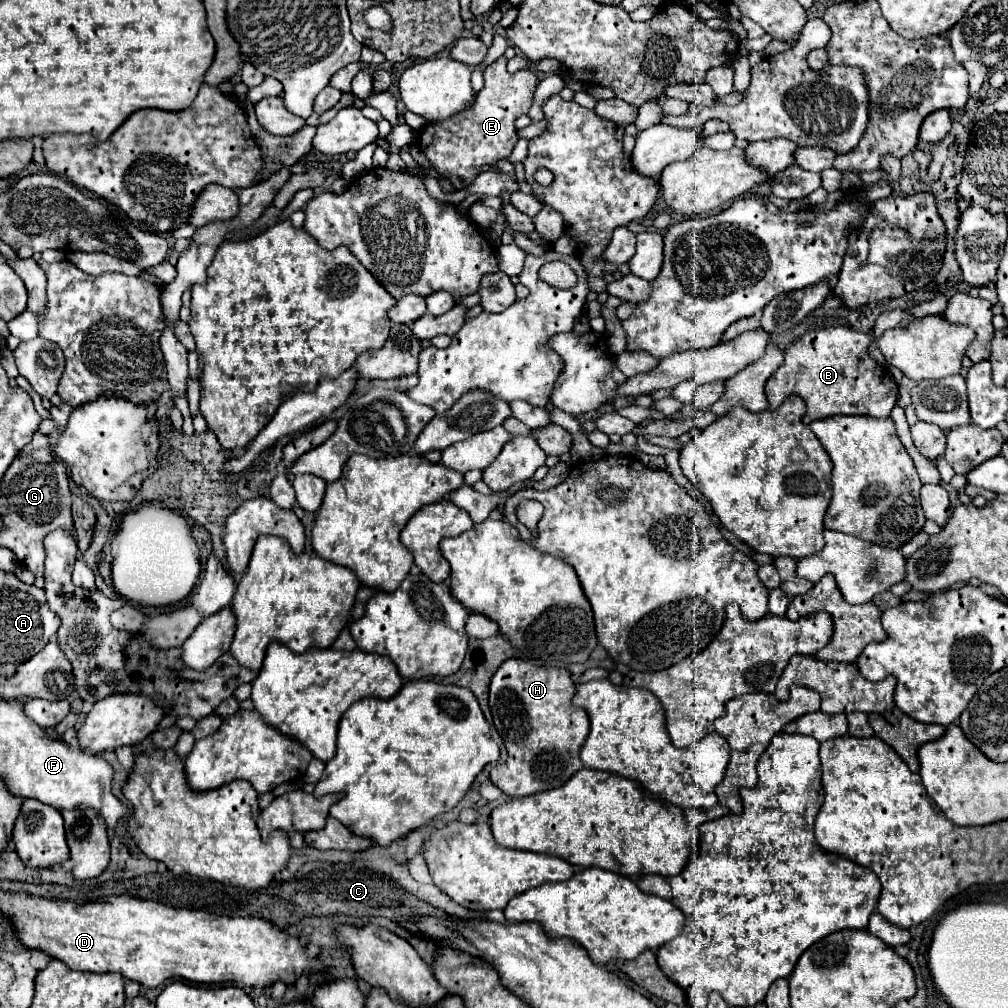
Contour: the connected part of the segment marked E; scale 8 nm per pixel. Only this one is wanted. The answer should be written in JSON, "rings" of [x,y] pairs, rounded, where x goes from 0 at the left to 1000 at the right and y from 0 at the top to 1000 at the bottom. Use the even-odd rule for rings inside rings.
{"rings":[[[496,56],[482,67],[480,87],[472,93],[468,105],[456,111],[456,115],[448,115],[448,119],[433,123],[423,123],[417,129],[417,149],[425,155],[431,169],[442,175],[452,188],[466,185],[478,165],[486,165],[488,161],[506,155],[510,143],[514,141],[510,119],[518,113],[524,113],[528,105],[528,89],[532,87],[534,77],[528,73],[528,69],[514,69],[512,73],[506,73],[502,69],[502,62],[502,56]]]}

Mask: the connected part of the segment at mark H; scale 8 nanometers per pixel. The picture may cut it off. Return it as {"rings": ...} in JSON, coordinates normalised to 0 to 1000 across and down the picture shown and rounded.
{"rings":[[[506,653],[486,677],[486,704],[490,720],[500,734],[504,754],[486,764],[486,774],[504,790],[524,790],[548,784],[579,762],[575,742],[585,726],[581,704],[567,698],[571,679],[560,663],[530,661]]]}

